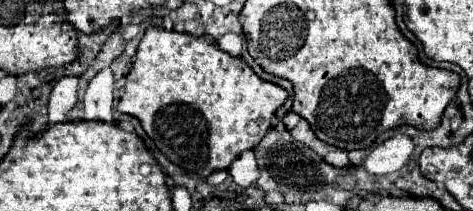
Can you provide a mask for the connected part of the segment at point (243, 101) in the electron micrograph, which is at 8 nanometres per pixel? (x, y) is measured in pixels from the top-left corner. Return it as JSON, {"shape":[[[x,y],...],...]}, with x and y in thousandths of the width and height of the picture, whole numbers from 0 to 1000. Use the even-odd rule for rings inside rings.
{"shape":[[[317,118],[288,232],[279,327],[266,355],[262,441],[245,517],[254,536],[292,555],[309,640],[364,773],[436,848],[448,810],[482,801],[512,716],[537,706],[550,678],[571,611],[579,526],[605,479],[605,460],[609,441],[592,403],[550,374],[512,270],[490,270],[486,251],[469,242],[461,213],[440,194],[436,166],[414,175],[402,156],[351,147],[342,128]],[[524,573],[545,583],[545,640],[529,640],[520,621]]]}

